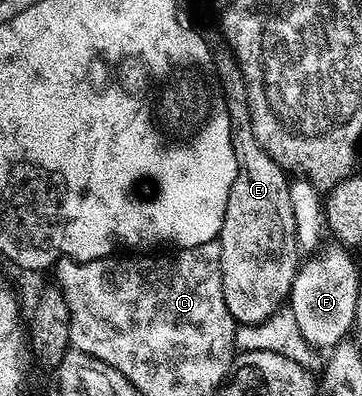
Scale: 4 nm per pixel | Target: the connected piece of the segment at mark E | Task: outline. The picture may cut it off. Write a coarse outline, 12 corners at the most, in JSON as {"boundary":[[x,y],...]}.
{"boundary":[[231,106],[228,219],[262,217],[262,315],[300,266],[291,180]]}

